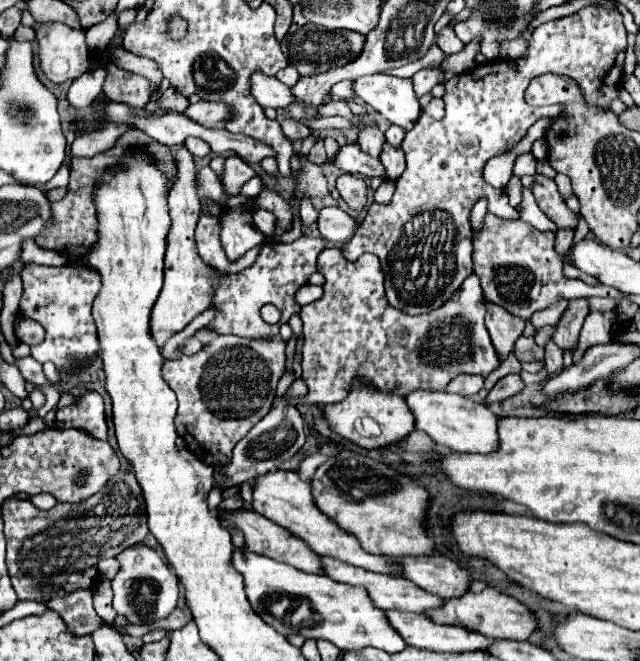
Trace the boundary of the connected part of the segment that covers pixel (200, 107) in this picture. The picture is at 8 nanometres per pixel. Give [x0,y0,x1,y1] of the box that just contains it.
[184,101,230,129]

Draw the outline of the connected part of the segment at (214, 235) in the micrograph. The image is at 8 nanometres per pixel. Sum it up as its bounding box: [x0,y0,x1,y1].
[196,215,264,273]

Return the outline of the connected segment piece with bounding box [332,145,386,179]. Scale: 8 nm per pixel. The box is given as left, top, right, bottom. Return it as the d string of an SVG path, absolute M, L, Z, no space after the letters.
M342 145L332 161L336 167L340 167L346 173L362 173L366 177L384 177L384 165L380 163L380 159L374 159L366 153L362 153L356 145Z

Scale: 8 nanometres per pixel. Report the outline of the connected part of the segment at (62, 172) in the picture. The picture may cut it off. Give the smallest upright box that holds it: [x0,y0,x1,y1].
[38,162,69,191]

